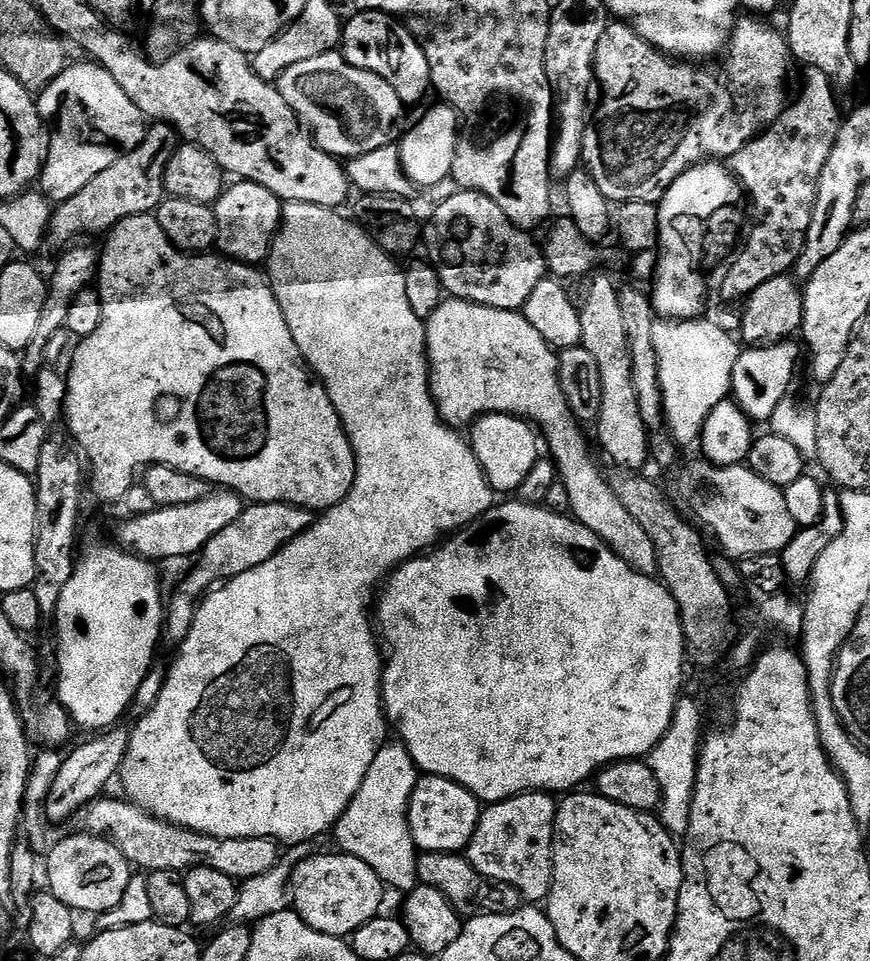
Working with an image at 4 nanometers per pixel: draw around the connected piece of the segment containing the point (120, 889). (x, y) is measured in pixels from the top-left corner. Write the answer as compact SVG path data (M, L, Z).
M83 834L69 835L69 840L56 844L48 856L47 891L58 902L66 902L73 912L108 912L124 900L132 884L134 869L124 855L103 838Z

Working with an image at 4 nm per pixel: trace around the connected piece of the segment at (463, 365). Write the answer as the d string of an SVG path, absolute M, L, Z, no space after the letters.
M445 299L434 310L434 314L426 322L426 342L428 343L428 389L432 391L432 400L440 412L440 419L453 430L464 430L476 423L483 416L491 416L494 412L503 412L505 416L518 416L521 420L540 424L539 431L544 431L543 439L546 448L554 461L559 483L566 486L570 494L572 516L581 524L585 524L601 542L620 560L624 560L635 572L652 574L656 572L656 551L654 544L626 514L622 502L617 498L613 485L604 481L598 465L590 459L590 452L583 441L582 425L568 408L561 392L558 352L538 335L527 318L519 311L498 311L496 308L470 304L467 300Z

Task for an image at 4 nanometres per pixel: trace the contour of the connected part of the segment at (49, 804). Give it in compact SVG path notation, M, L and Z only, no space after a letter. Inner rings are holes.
M108 730L103 733L101 740L92 740L89 744L80 744L72 753L65 755L61 762L61 769L54 779L53 788L45 802L44 815L49 821L71 821L72 816L79 808L86 806L92 800L101 799L104 787L111 780L117 779L119 770L128 755L129 733Z

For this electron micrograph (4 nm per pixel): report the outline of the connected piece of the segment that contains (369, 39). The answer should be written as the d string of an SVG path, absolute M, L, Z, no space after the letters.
M357 11L355 15L349 20L347 17L342 28L344 61L358 70L378 74L378 78L390 82L405 106L418 103L432 88L430 62L426 62L426 54L420 43L395 16L387 16L384 12L361 11Z

